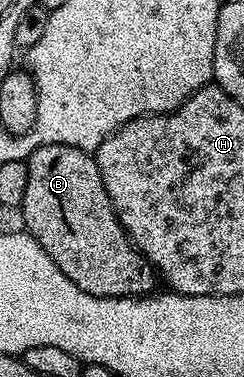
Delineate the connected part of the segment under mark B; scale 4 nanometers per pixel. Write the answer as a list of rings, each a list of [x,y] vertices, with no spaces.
[[[48,144],[39,146],[27,157],[27,186],[19,215],[25,219],[24,231],[51,254],[51,262],[87,294],[115,298],[116,296],[148,296],[159,284],[159,277],[152,264],[137,251],[129,233],[119,222],[113,209],[107,186],[103,186],[103,174],[99,174],[96,159],[90,153],[75,146]]]

